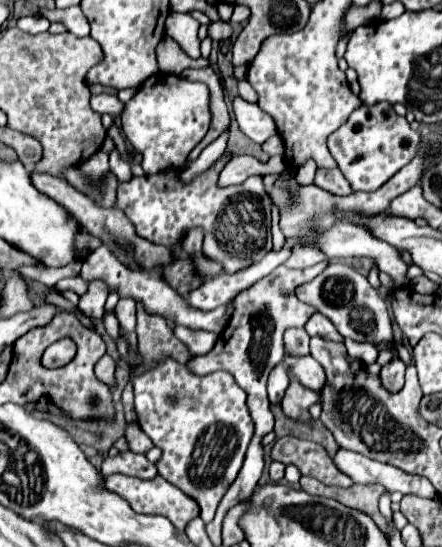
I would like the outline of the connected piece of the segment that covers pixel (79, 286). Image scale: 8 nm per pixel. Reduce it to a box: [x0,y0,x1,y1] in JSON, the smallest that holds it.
[55,276,87,296]

